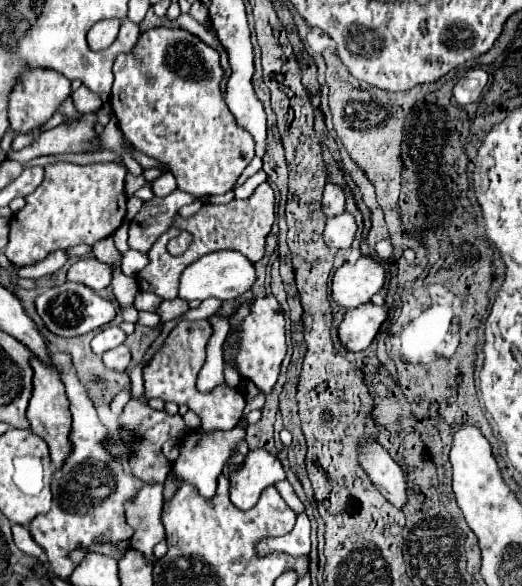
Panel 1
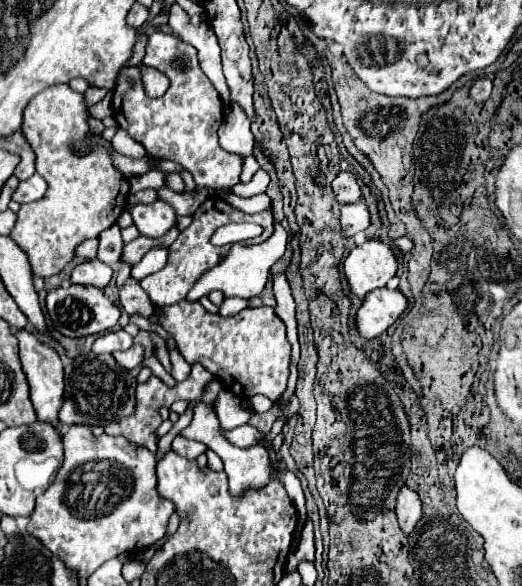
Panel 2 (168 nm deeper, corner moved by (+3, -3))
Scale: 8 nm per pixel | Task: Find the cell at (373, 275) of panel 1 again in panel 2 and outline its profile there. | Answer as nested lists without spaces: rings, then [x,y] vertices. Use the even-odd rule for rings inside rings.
[[[377,237],[353,247],[345,259],[345,275],[351,285],[351,293],[359,299],[373,289],[385,287],[395,273],[397,255],[389,243],[379,241]]]

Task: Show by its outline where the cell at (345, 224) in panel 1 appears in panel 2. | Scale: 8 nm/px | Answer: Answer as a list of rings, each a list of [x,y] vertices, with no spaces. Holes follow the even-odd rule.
[[[363,199],[341,207],[341,227],[343,227],[345,237],[353,237],[355,233],[365,231],[369,225],[371,225],[371,215]]]

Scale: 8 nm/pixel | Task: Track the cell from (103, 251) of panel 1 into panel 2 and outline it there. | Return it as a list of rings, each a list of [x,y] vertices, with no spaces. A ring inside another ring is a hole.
[[[129,279],[127,285],[123,289],[119,289],[119,299],[121,299],[123,309],[129,315],[149,317],[149,313],[153,313],[153,303],[151,303],[149,295],[143,291],[139,281],[135,281],[135,279]]]

